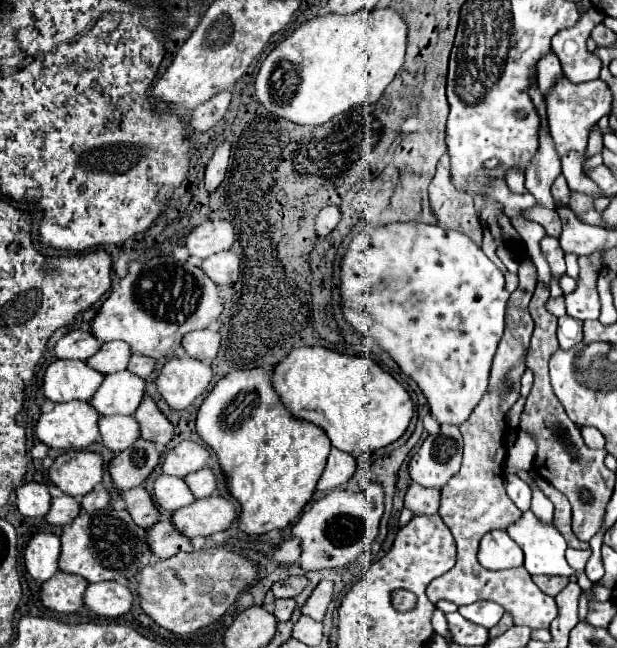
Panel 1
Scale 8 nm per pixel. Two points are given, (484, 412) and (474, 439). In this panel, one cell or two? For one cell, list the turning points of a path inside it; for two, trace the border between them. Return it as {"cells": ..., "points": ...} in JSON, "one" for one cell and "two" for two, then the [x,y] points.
{"cells":"one","points":[[480,426]]}

